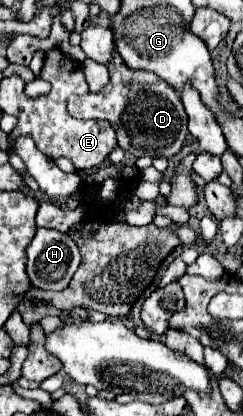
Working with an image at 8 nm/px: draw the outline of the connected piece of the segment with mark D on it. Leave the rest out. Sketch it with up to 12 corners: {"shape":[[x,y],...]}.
{"shape":[[115,52],[111,80],[71,96],[73,118],[109,120],[133,156],[175,156],[179,94]]}

